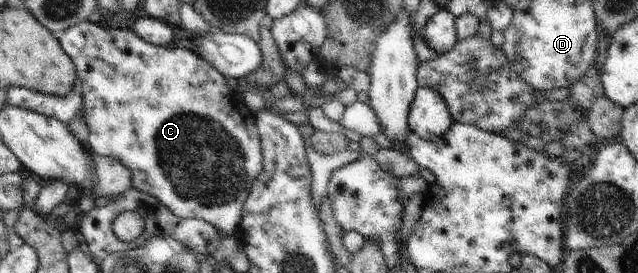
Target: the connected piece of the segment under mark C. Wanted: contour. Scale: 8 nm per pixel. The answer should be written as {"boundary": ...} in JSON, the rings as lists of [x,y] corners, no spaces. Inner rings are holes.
{"boundary":[[[90,20],[82,21],[64,32],[55,33],[63,51],[71,58],[77,71],[76,85],[80,88],[82,97],[81,118],[89,128],[87,147],[93,155],[107,156],[118,159],[119,163],[130,169],[132,173],[132,187],[139,191],[151,194],[159,199],[165,207],[171,210],[173,215],[181,218],[197,218],[207,221],[220,233],[220,236],[233,236],[240,226],[244,205],[250,194],[253,182],[264,168],[262,145],[259,130],[256,124],[256,114],[251,112],[245,105],[243,94],[238,90],[230,90],[226,77],[221,75],[212,65],[208,64],[201,56],[193,50],[185,48],[164,48],[154,46],[141,39],[141,36],[130,29],[105,29]]]}

